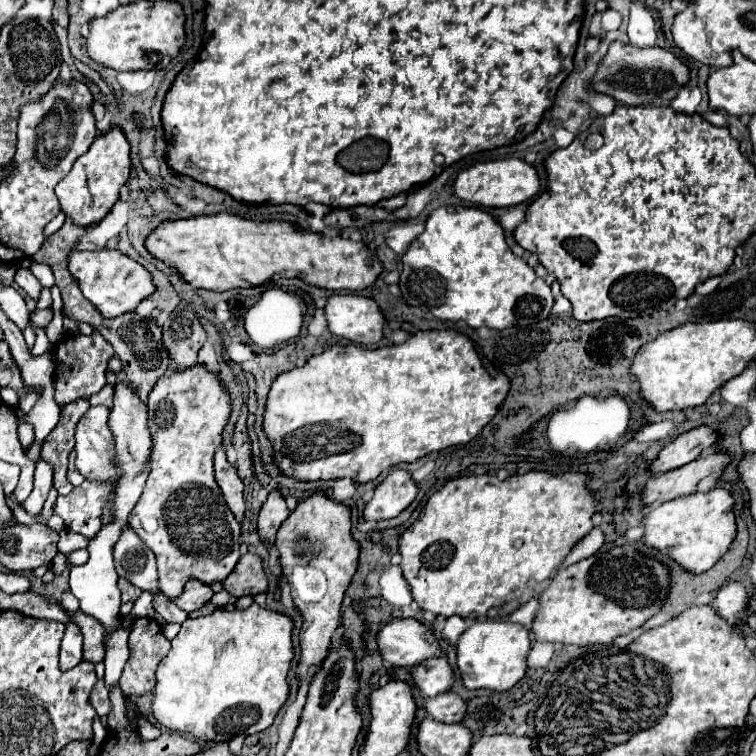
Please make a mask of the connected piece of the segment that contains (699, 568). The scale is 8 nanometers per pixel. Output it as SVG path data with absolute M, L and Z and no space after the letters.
M713 488L709 492L695 492L655 506L645 518L645 544L671 556L687 570L699 574L709 570L725 556L737 538L737 522L733 512L735 500L729 490Z

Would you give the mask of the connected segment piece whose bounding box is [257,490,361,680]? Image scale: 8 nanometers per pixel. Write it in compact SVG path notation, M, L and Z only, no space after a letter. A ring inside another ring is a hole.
M271 490L265 504L259 510L257 524L259 524L259 534L263 540L273 542L275 538L275 548L279 550L283 576L287 578L291 586L293 602L301 610L303 620L305 620L301 626L301 634L299 634L301 662L297 668L299 680L305 680L309 674L309 668L313 666L313 672L317 672L319 664L327 656L333 632L339 626L343 596L359 564L361 548L359 548L359 542L351 534L351 508L345 504L333 502L325 492L315 492L309 498L301 500L297 508L289 514L283 494L279 490Z

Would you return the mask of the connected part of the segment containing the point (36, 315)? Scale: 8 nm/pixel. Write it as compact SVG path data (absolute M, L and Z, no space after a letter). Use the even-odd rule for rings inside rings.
M53 308L35 310L35 312L31 314L31 322L33 322L35 326L41 326L41 328L45 328L45 326L47 326L51 320L53 320Z

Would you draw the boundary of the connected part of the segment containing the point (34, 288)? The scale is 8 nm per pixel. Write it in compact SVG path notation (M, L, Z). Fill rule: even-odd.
M17 268L17 274L15 274L15 282L17 282L17 286L21 286L31 298L39 298L39 292L41 292L41 284L39 284L39 280L27 270L27 268Z

